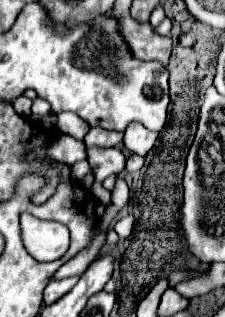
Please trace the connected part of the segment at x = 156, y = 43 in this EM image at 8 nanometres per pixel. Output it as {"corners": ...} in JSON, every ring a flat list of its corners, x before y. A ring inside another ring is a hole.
{"corners":[[120,17,120,31,124,33,124,41,128,41,132,49,132,57,142,61,156,59,162,65,168,65,172,53,170,35,156,35,150,23,136,23,132,17]]}

